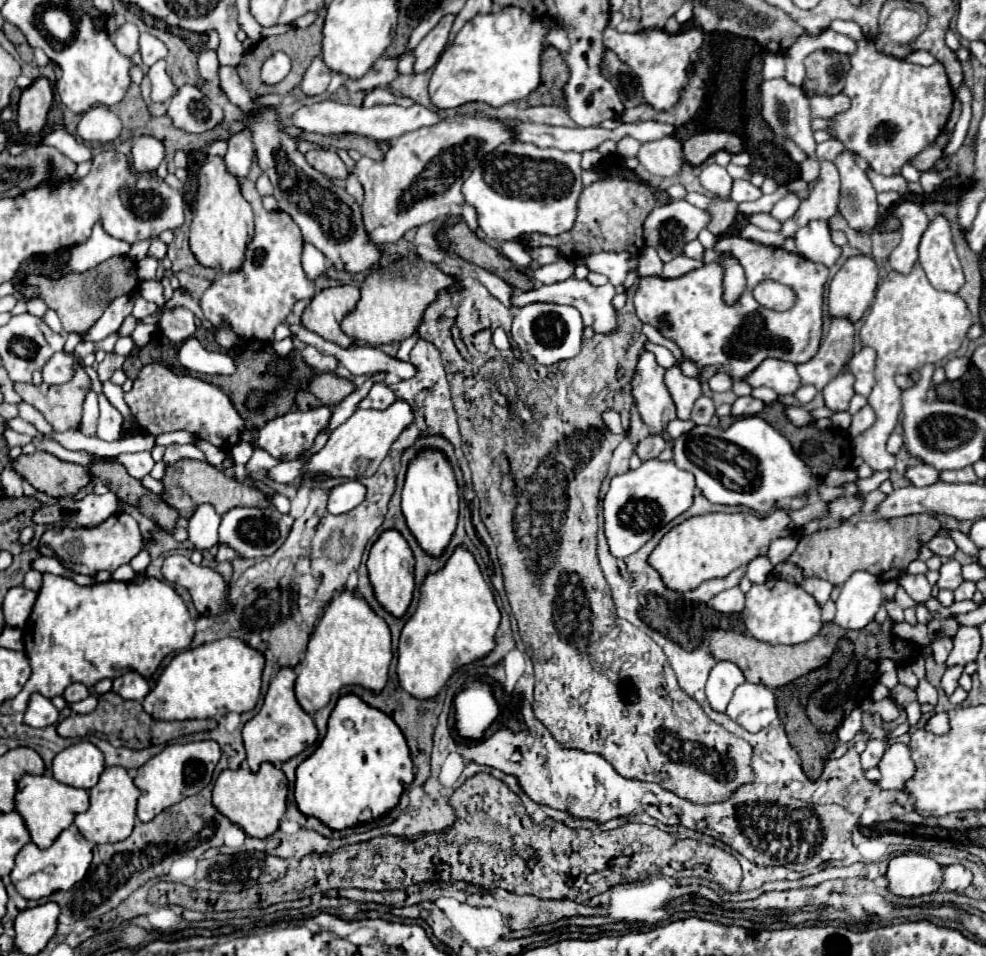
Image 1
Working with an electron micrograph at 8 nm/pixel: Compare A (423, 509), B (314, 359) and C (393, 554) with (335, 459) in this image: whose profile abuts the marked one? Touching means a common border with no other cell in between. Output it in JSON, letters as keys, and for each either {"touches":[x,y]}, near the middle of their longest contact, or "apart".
{"A":"apart","B":"apart","C":"apart"}

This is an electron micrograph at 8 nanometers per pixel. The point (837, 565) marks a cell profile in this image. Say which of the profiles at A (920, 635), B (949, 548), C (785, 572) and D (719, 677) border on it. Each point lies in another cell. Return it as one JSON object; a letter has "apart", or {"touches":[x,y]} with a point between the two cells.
{"A":"apart","B":{"touches":[929,538]},"C":{"touches":[797,567]},"D":"apart"}

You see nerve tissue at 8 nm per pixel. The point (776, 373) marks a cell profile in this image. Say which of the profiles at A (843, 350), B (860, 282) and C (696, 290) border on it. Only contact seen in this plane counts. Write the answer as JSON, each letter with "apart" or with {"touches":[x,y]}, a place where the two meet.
{"A":{"touches":[798,375]},"B":"apart","C":{"touches":[770,357]}}

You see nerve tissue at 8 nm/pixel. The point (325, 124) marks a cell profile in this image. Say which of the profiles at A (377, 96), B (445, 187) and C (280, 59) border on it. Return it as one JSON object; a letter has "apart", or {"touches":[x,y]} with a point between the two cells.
{"A":{"touches":[386,104]},"B":{"touches":[416,129]},"C":"apart"}

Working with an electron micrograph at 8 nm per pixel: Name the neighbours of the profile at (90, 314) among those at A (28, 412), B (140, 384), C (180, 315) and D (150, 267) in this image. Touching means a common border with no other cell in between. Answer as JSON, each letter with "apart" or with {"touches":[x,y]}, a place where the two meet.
{"A":"apart","B":"apart","C":"apart","D":{"touches":[136,272]}}

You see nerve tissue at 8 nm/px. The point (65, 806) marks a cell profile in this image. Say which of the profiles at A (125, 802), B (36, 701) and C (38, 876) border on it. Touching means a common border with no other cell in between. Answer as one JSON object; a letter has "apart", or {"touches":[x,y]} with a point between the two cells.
{"A":{"touches":[86,809]},"B":"apart","C":{"touches":[54,839]}}

